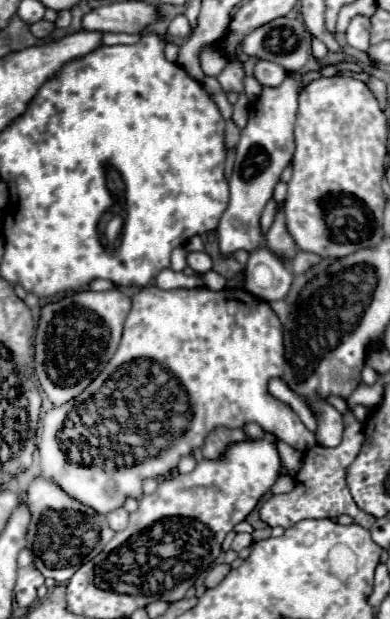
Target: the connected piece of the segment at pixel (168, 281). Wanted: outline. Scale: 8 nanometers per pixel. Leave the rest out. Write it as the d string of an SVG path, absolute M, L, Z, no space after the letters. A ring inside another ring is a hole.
M163 269L157 279L155 279L155 285L161 287L161 289L177 289L177 287L203 287L203 281L199 275L193 275L193 277L187 277L185 273L175 273L171 269Z

